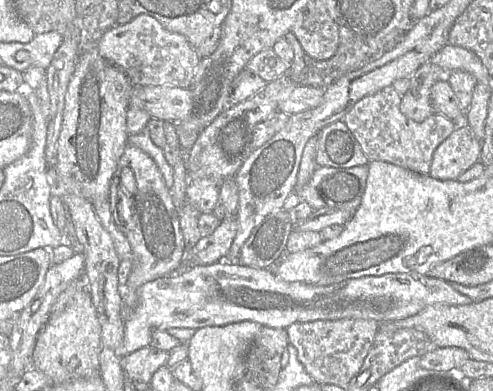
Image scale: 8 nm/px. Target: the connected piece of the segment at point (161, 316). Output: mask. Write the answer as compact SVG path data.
M219 261L210 265L190 265L177 273L157 278L141 286L137 306L124 320L124 337L119 347L121 357L149 346L156 331L169 328L200 329L225 326L242 321L251 321L264 327L287 329L294 323L318 320L358 318L379 323L407 318L432 304L467 305L472 299L457 292L446 281L415 272L387 273L381 276L364 276L348 279L331 285L313 285L303 282L287 282L271 269L244 266L238 261Z

